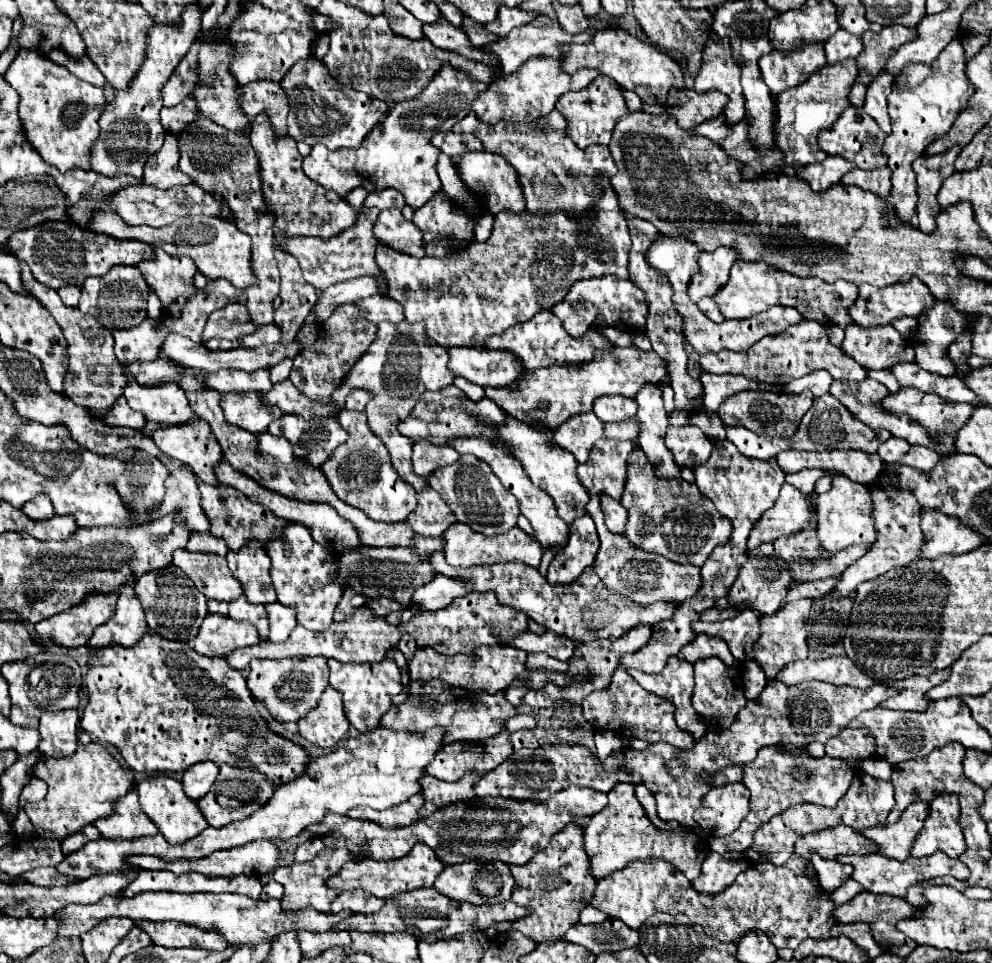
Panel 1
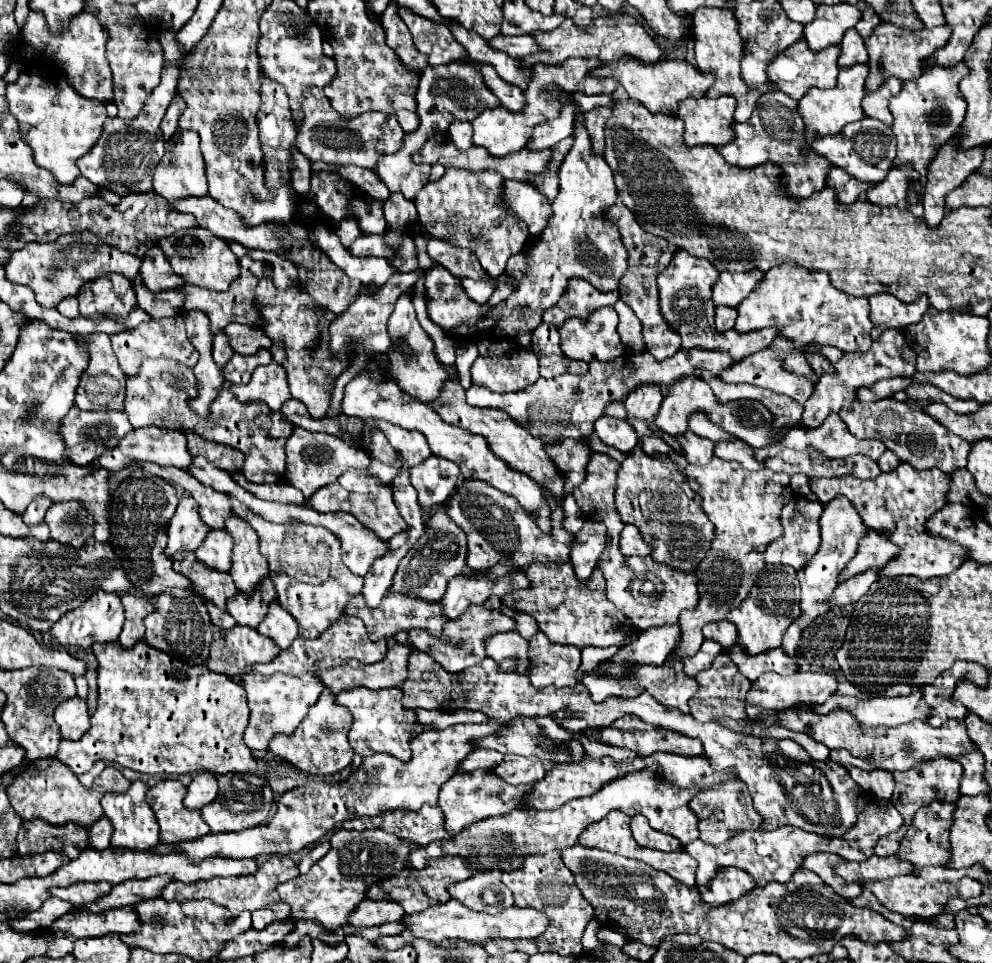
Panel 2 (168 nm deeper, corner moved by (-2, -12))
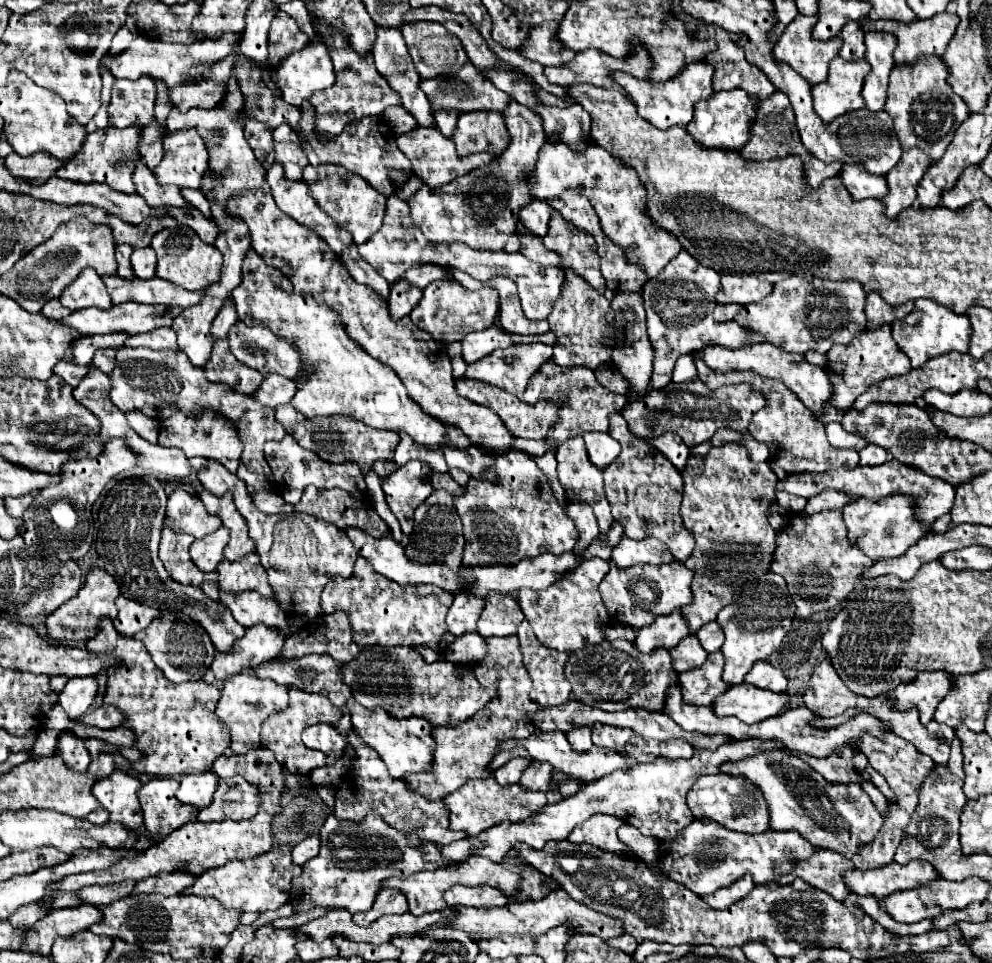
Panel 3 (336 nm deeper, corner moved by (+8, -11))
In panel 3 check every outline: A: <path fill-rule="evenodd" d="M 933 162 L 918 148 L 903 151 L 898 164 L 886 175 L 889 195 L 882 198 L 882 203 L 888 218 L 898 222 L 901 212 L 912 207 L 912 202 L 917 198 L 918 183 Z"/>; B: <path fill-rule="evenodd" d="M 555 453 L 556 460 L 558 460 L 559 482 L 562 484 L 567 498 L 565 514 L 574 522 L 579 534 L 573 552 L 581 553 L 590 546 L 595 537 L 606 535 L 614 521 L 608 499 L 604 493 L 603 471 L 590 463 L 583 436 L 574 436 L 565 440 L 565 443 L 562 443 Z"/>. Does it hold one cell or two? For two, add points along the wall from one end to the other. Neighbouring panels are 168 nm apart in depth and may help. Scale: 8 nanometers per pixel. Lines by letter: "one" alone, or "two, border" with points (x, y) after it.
A: one
B: two, border (567, 503), (571, 501), (586, 503), (592, 509), (593, 516), (598, 524), (599, 534)

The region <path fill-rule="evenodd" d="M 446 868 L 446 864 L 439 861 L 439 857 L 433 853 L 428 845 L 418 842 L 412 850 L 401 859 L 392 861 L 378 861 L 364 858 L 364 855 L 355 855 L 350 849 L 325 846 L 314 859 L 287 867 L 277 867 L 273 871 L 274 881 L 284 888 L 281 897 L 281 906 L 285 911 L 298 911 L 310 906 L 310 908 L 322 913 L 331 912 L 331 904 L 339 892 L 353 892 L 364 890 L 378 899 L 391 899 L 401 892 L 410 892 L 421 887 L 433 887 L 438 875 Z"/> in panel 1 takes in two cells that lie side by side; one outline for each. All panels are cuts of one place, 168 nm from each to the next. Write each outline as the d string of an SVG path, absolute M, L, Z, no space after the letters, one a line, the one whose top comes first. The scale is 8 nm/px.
M418 842L414 844L412 850L401 859L392 861L378 861L364 858L363 860L346 862L337 875L327 880L328 887L338 892L353 892L364 890L378 899L391 899L401 892L410 892L421 887L433 887L438 875L446 868L446 864L439 861L439 857L433 853L433 849L428 845Z
M325 846L314 859L298 863L287 867L277 867L273 871L274 881L280 883L284 888L283 897L281 897L281 906L285 911L298 911L310 906L310 908L321 911L322 913L331 912L331 904L335 897L338 897L338 890L328 887L327 880L337 875L346 862L363 860L364 855L355 855L350 849L337 848L335 846Z

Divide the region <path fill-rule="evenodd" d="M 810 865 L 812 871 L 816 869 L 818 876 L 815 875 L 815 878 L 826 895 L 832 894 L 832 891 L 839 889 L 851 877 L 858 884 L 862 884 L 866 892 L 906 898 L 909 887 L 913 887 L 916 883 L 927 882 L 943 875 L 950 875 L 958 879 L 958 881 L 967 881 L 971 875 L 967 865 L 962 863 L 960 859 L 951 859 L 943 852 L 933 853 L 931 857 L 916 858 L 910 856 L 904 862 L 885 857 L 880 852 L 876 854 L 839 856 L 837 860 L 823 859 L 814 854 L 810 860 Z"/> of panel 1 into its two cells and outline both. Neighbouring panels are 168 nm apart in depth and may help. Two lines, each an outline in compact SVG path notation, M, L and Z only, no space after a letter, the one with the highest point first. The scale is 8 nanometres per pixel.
M880 852L876 854L839 856L837 860L840 863L852 865L854 881L862 884L866 892L893 897L906 898L909 887L913 887L916 883L930 881L939 876L950 875L958 879L958 881L967 881L971 875L967 865L962 863L960 859L951 859L943 852L933 853L931 857L916 858L910 856L904 862L891 859L891 857L885 857Z
M813 855L810 860L811 869L816 869L815 875L817 883L826 895L839 889L841 885L847 883L853 876L853 868L850 864L840 863L838 860L823 859L818 855Z

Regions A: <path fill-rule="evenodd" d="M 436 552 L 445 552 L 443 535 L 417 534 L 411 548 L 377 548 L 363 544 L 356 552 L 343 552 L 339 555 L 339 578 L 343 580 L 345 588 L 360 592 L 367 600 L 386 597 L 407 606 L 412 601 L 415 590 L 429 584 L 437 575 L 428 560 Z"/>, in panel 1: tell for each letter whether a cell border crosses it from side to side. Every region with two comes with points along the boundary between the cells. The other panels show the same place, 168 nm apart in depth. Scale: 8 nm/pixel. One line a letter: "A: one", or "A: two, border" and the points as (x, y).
A: one

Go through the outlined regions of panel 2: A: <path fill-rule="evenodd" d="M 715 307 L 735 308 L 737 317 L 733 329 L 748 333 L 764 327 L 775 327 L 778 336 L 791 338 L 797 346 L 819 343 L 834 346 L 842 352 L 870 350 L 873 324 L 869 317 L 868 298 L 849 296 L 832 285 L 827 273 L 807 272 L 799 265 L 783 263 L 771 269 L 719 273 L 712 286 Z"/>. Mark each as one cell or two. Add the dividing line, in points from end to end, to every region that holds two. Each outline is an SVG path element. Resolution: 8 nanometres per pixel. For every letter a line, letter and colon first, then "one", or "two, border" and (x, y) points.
A: two, border (763, 272), (756, 286), (734, 307)

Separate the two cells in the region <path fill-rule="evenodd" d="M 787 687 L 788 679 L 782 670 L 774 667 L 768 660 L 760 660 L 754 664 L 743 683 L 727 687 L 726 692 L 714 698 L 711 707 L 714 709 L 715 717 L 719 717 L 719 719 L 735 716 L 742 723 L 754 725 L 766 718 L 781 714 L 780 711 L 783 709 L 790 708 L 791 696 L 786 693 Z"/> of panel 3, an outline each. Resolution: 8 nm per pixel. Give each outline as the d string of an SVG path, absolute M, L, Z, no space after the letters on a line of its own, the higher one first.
M760 660L757 664L754 664L746 677L746 681L747 684L779 695L787 692L788 679L780 668L774 667L768 660Z
M745 680L737 686L727 687L726 692L715 697L711 707L715 717L725 719L735 716L742 723L754 725L771 716L781 714L780 711L790 708L791 696L788 693L779 695L771 691L747 684Z

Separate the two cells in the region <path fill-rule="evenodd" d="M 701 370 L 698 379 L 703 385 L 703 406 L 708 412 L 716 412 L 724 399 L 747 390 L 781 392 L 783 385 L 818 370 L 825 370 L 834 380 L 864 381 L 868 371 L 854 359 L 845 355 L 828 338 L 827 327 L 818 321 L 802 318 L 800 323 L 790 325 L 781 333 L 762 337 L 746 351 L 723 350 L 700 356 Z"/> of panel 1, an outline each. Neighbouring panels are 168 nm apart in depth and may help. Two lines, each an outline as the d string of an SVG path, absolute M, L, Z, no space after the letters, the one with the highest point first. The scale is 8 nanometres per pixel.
M804 318L800 323L790 325L781 333L762 337L746 351L723 350L717 353L706 353L700 356L699 362L701 370L714 375L734 374L775 386L786 385L794 379L818 370L827 371L834 380L859 382L868 378L867 369L858 365L854 359L833 345L828 338L827 327L820 325L818 321Z
M700 370L698 379L703 385L703 406L708 412L716 412L724 399L747 390L764 390L781 392L781 386L763 384L763 381L750 380L749 378L734 374L714 375Z

